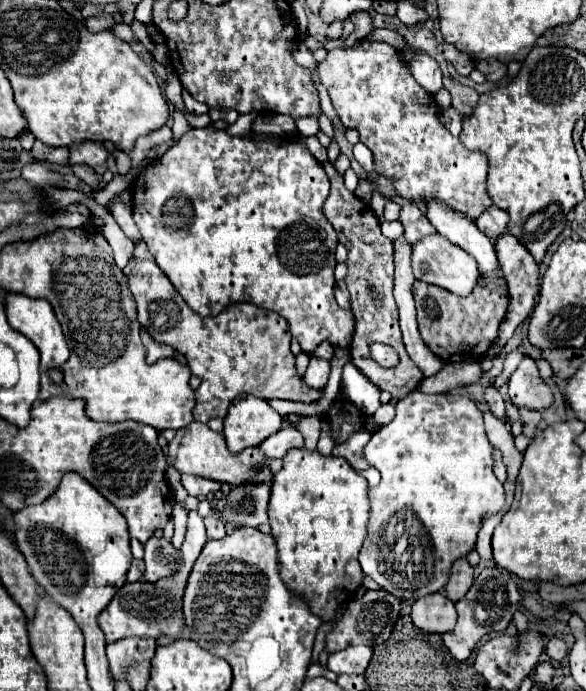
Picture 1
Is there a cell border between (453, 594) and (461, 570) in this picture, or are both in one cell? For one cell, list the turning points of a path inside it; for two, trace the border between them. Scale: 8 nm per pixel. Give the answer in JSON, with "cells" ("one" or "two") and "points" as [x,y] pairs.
{"cells":"one","points":[[463,582]]}

